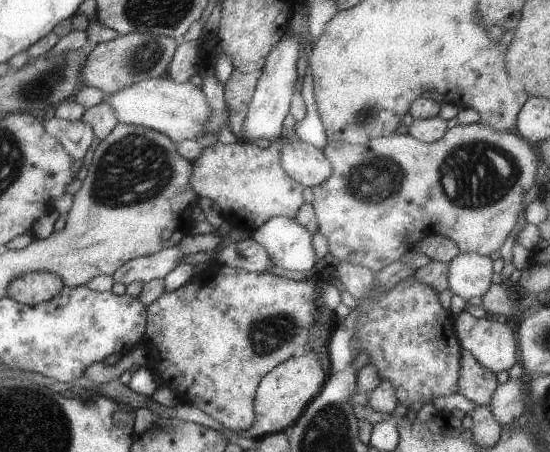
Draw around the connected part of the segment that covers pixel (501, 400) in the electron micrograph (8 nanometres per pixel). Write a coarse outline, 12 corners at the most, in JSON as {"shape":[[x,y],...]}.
{"shape":[[520,380],[494,391],[490,409],[504,427],[523,414]]}

